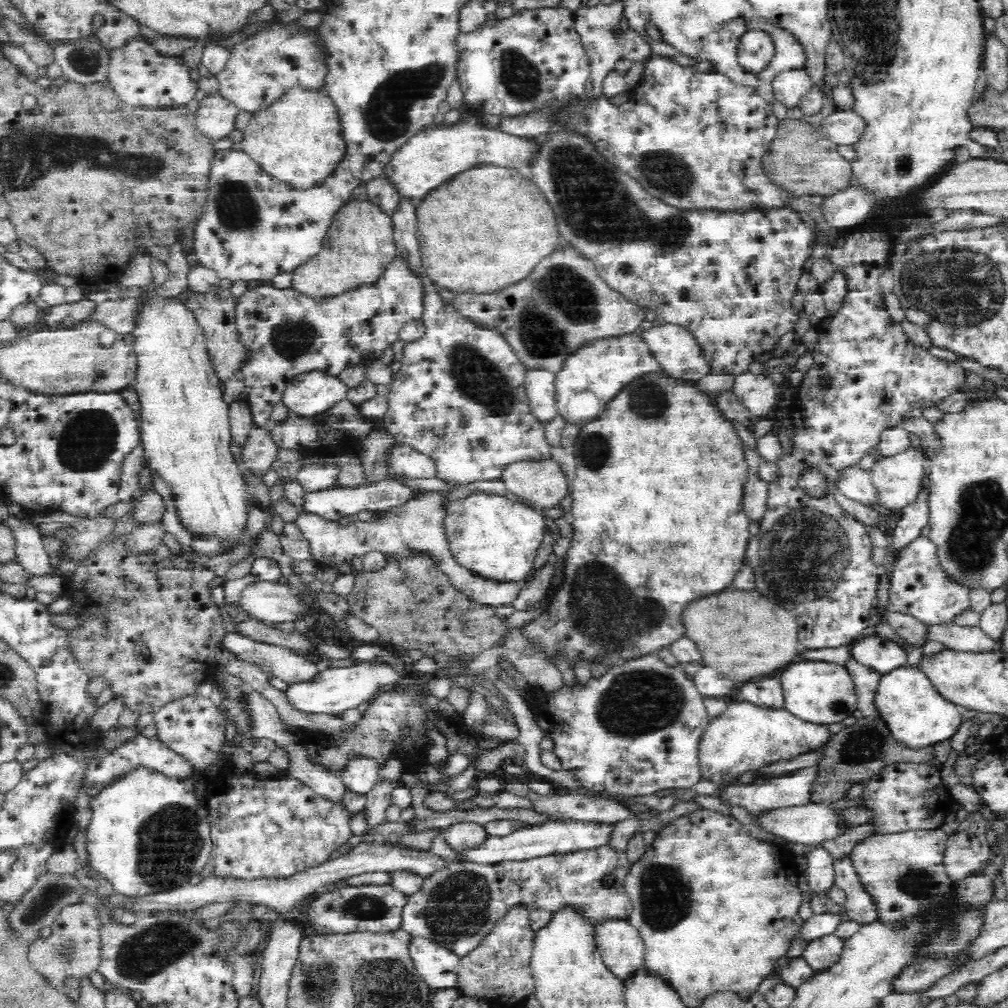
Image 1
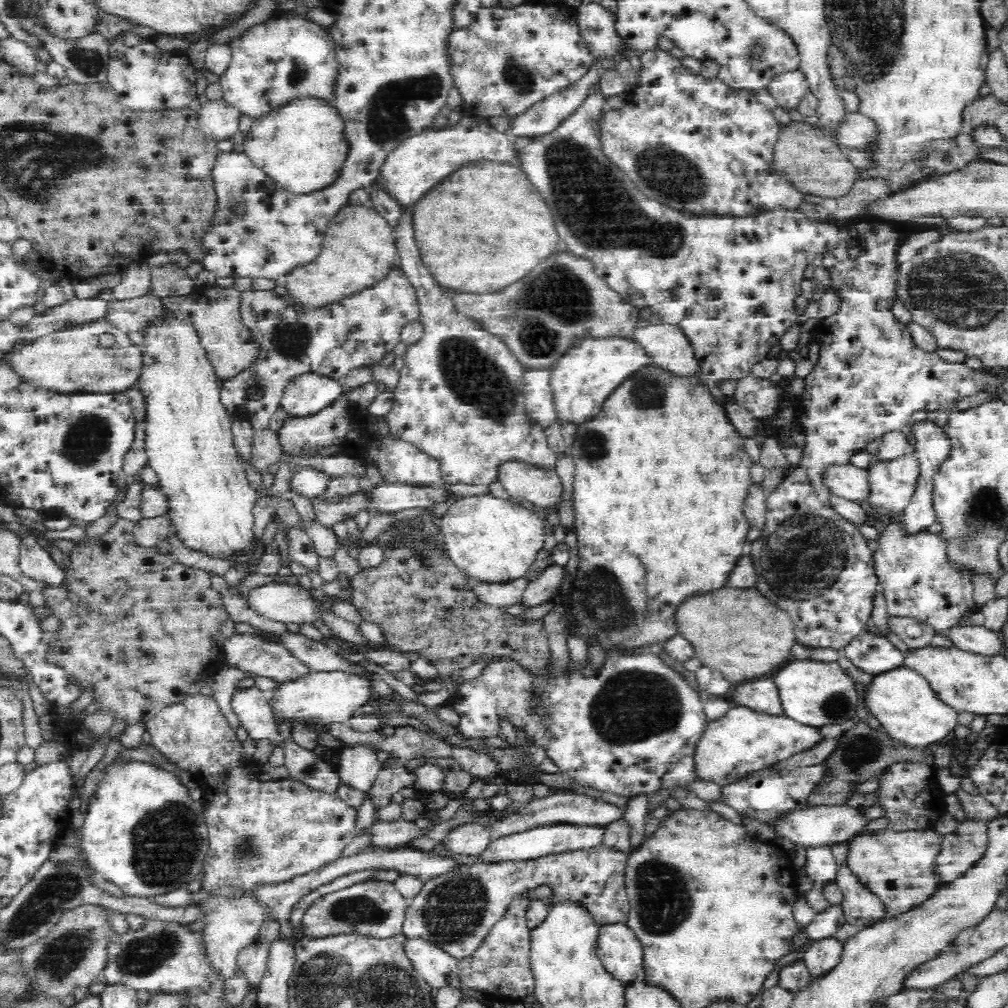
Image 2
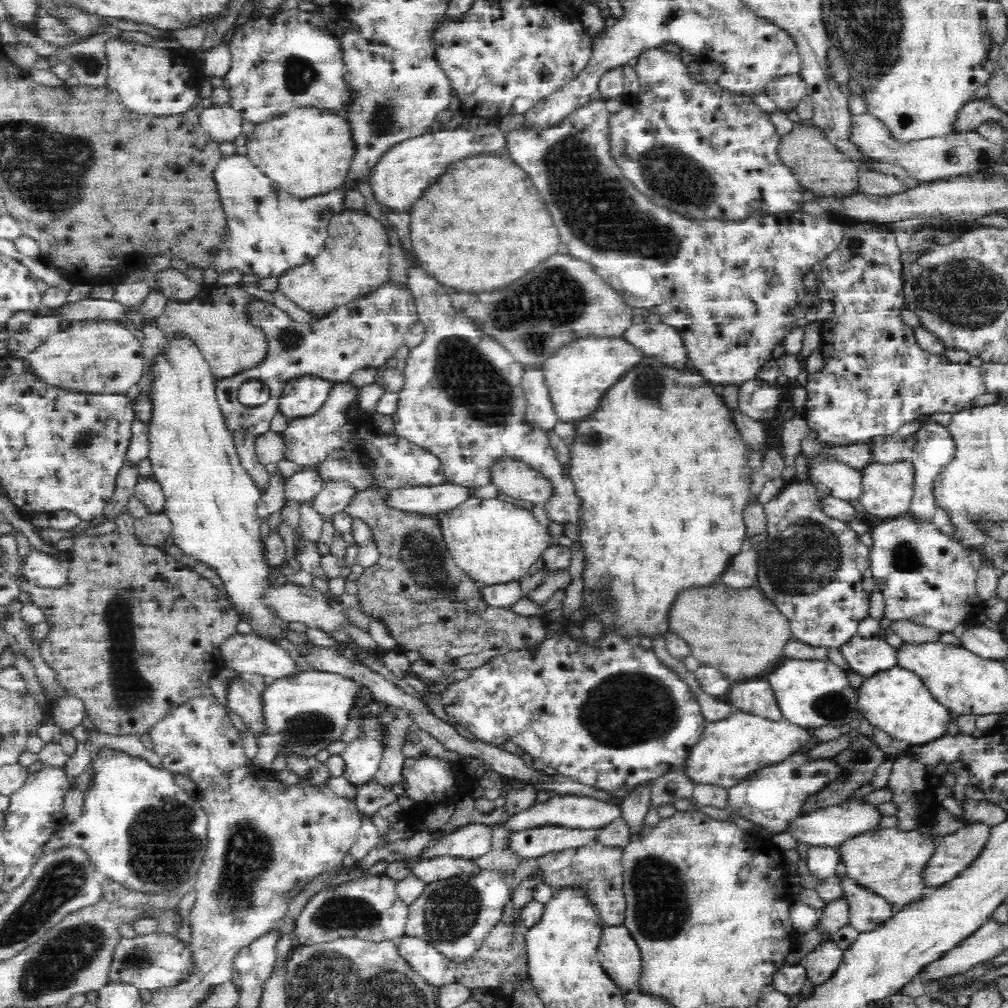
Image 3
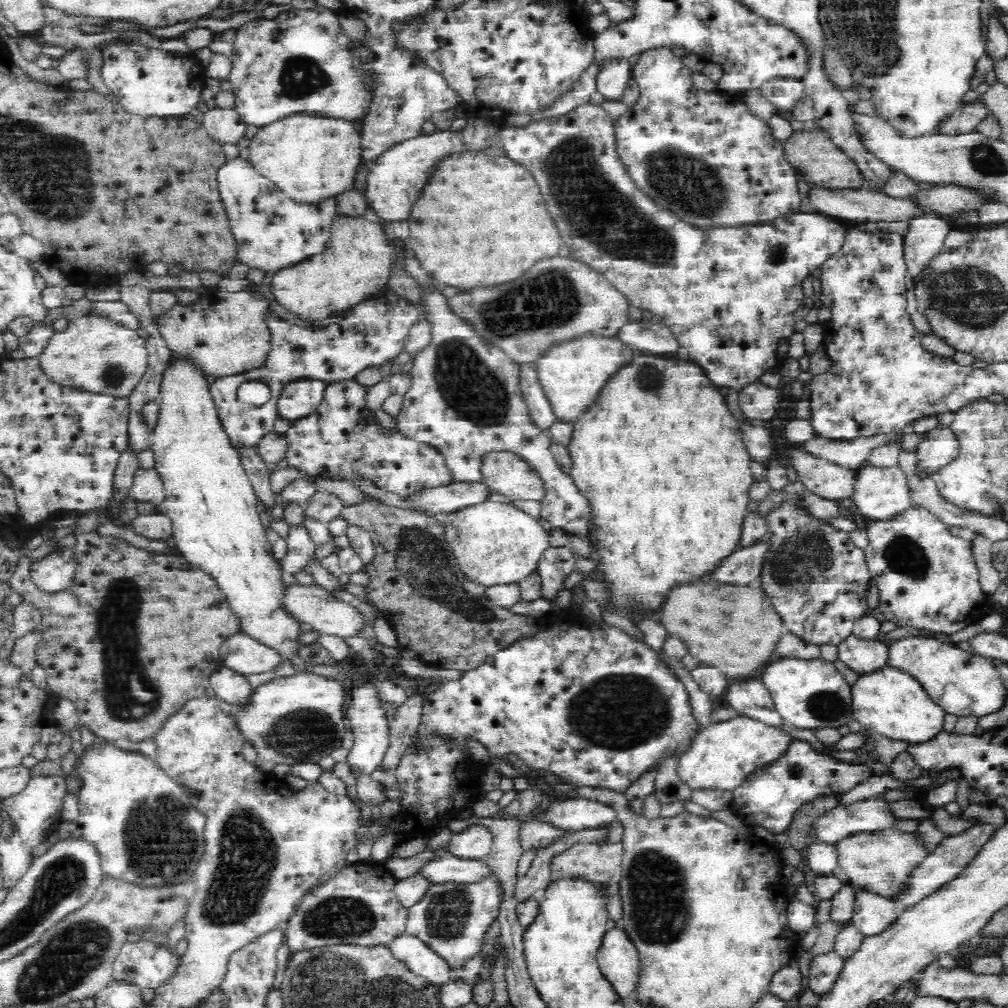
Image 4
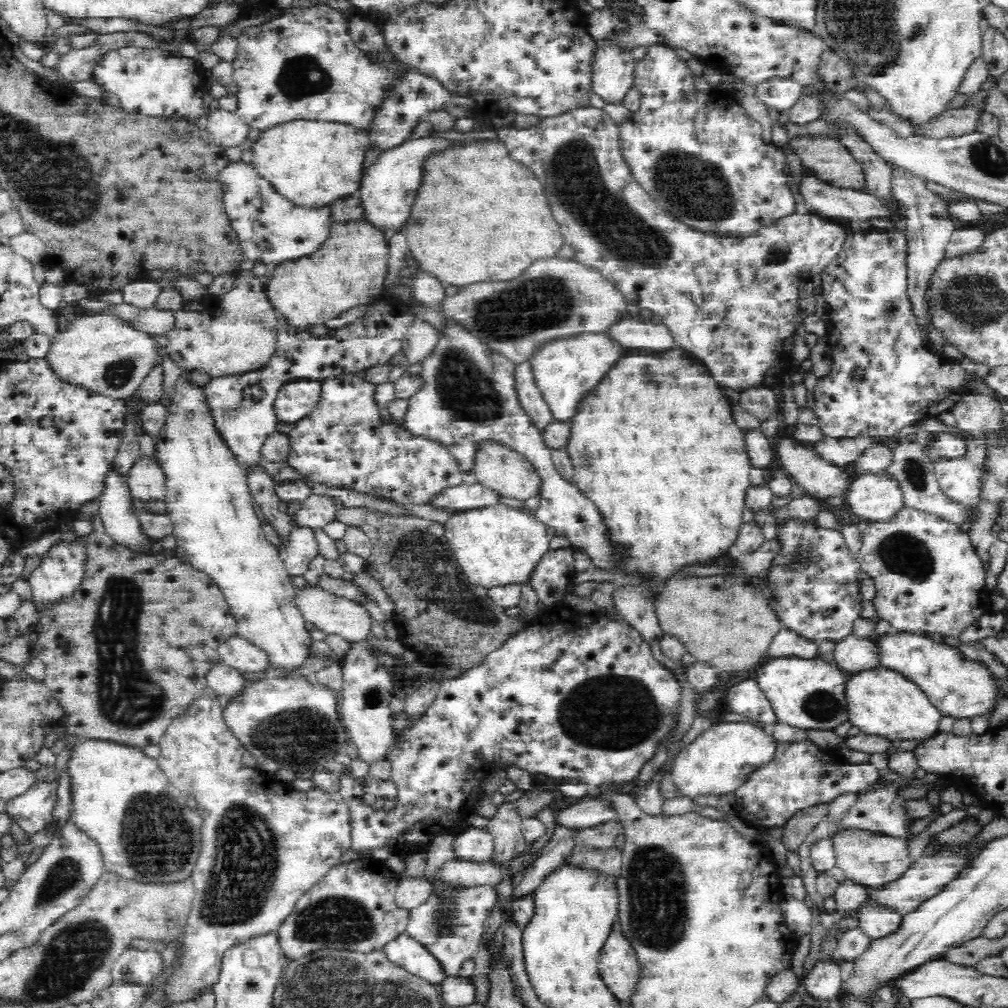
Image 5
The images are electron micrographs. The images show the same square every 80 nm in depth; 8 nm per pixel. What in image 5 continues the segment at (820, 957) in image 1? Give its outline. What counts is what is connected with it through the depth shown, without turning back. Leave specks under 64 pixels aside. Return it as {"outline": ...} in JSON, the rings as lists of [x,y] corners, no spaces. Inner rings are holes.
{"outline":[[[832,957],[818,960],[808,972],[804,983],[807,993],[815,1000],[832,1001],[840,992],[842,968],[840,961]]]}

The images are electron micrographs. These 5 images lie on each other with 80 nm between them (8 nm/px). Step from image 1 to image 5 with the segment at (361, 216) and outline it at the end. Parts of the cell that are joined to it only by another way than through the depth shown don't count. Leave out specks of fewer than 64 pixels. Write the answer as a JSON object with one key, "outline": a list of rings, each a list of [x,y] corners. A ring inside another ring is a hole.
{"outline":[[[362,218],[334,221],[330,232],[330,237],[314,254],[271,268],[264,279],[265,293],[286,324],[308,330],[384,293],[389,256],[384,231]]]}

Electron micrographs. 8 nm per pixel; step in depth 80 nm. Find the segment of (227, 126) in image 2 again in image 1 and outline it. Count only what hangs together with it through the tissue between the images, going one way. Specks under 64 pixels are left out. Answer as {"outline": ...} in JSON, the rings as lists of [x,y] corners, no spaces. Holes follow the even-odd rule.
{"outline":[[[218,91],[214,92],[214,94],[208,94],[200,102],[200,107],[195,111],[195,123],[197,124],[198,130],[213,142],[226,138],[236,128],[235,118],[237,113],[238,108],[230,100],[223,98]]]}

